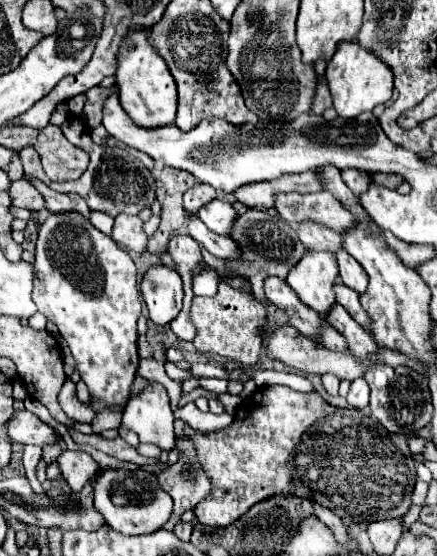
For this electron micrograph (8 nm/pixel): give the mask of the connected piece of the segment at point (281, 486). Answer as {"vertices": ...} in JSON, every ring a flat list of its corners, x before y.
{"vertices":[[267,386,263,388,263,392,255,392,253,396,249,396,249,400,245,400,239,410,235,412,235,420,227,426,227,428,221,428,217,432,199,432,189,427,183,420,175,419,174,432,177,437,189,438,197,450,197,460,199,464,203,466,203,470,207,470,209,478,211,478,211,492,209,496,205,496,195,508,193,508,193,514,197,518,197,522,205,524,205,526,229,526,233,524,241,514,245,514,245,510,249,510,249,506,273,496,273,494,279,494,279,492,291,492,291,494,297,494,301,498,309,498,313,502,319,502,323,504,325,508,333,510,345,524,353,524,353,522,365,522,369,524,369,518,371,522,375,520,385,520,385,518,403,518,411,506,411,494,413,494,413,486,415,486,415,460,409,452,409,438,403,436,403,434,391,434,387,432,377,420,373,420,371,416,365,416,363,412,355,410,355,408,337,408,337,406,331,406,327,404,317,392,295,392,287,386]]}

